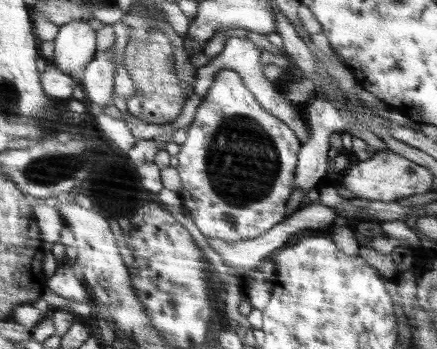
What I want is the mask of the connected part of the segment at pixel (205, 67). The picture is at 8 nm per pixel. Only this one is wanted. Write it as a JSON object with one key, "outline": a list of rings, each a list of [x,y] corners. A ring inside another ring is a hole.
{"outline":[[[229,37],[220,54],[213,59],[202,60],[197,64],[195,86],[191,94],[195,94],[195,96],[203,99],[209,90],[211,79],[215,74],[217,74],[221,68],[231,68],[231,70],[235,70],[235,72],[239,74],[247,90],[249,90],[251,94],[254,94],[254,97],[259,100],[259,104],[263,106],[269,114],[273,114],[275,118],[279,118],[281,122],[285,122],[301,142],[307,142],[311,133],[309,133],[309,125],[304,118],[303,109],[287,101],[287,99],[277,91],[276,85],[263,75],[263,67],[261,67],[259,60],[261,60],[261,51],[255,47],[255,43],[247,37]]]}

